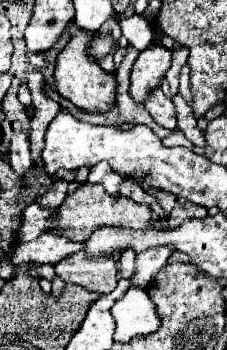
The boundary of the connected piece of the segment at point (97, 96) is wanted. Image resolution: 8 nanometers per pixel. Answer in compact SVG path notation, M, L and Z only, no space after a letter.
M75 29L71 31L71 41L59 53L57 67L55 67L55 85L61 97L69 99L75 107L87 113L105 113L115 107L115 93L117 93L117 79L115 73L103 71L97 63L87 57L87 43L91 41L93 33Z

